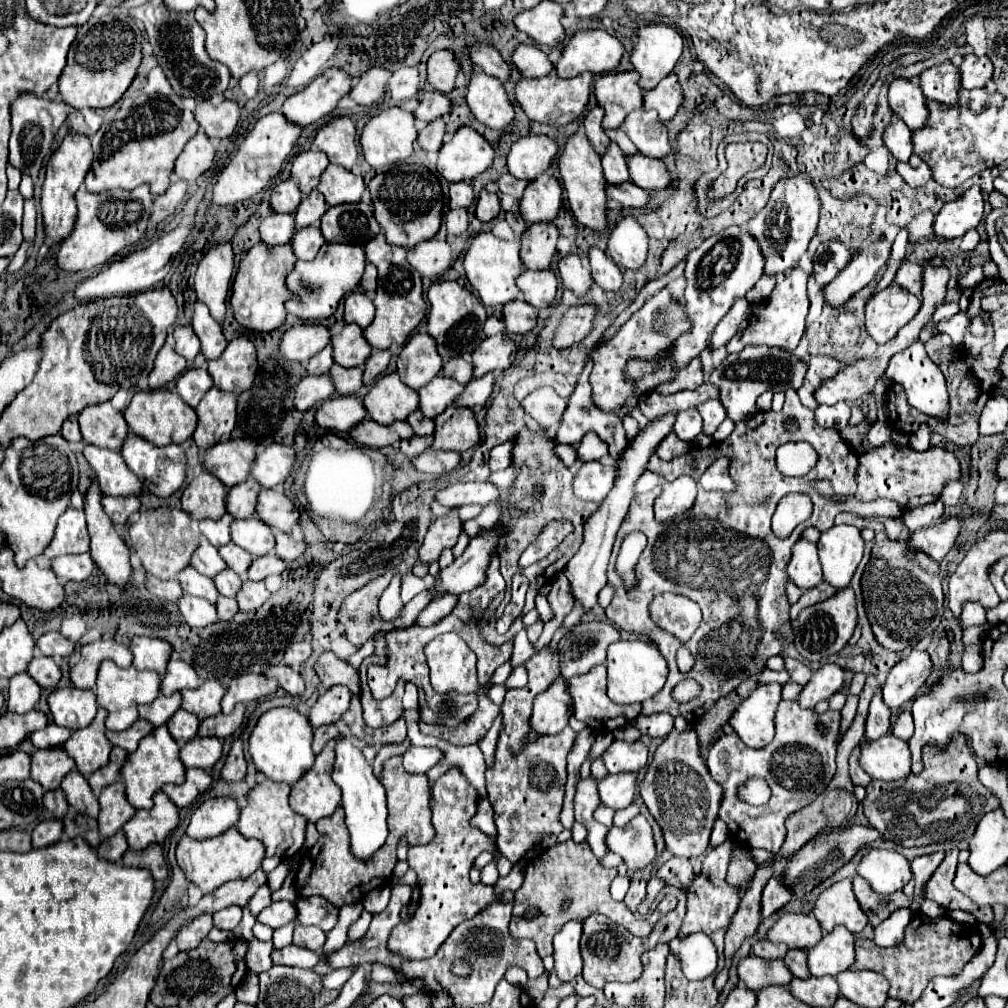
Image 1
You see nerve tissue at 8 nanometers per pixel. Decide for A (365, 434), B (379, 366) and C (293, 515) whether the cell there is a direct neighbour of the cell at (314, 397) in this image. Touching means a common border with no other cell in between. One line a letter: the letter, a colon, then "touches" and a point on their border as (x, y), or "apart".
A: apart
B: apart
C: apart

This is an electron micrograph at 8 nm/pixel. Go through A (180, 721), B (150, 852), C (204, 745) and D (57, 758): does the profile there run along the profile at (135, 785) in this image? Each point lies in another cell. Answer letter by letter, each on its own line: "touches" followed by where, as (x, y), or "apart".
A: touches (171, 735)
B: apart
C: touches (181, 759)
D: apart

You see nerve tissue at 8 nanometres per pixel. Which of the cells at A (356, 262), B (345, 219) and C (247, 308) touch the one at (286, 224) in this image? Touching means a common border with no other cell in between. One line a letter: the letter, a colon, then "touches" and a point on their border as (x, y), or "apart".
A: apart
B: apart
C: touches (274, 245)

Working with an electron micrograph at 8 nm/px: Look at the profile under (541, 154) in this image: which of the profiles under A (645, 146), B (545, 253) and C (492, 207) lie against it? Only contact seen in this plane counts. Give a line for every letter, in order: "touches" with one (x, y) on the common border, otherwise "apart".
A: apart
B: apart
C: apart

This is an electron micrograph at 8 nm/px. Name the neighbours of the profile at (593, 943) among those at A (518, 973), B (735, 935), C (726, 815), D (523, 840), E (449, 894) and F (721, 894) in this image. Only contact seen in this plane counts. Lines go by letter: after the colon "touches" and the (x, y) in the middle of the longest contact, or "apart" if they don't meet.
A: apart
B: apart
C: apart
D: apart
E: apart
F: touches (686, 907)

